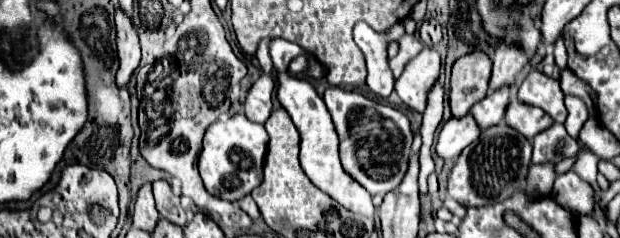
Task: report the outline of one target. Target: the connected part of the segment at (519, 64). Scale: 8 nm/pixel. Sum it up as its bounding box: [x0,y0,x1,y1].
[489,46,529,90]

